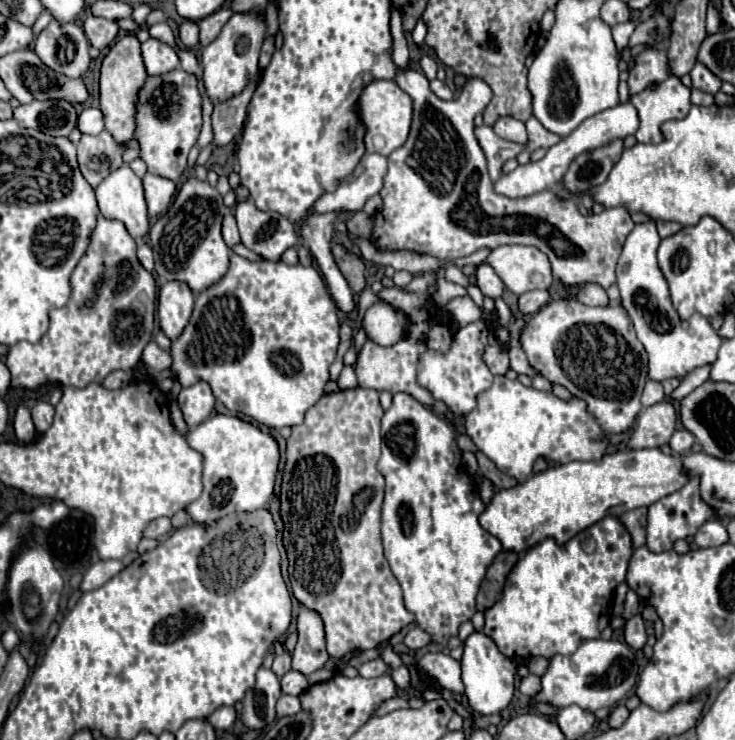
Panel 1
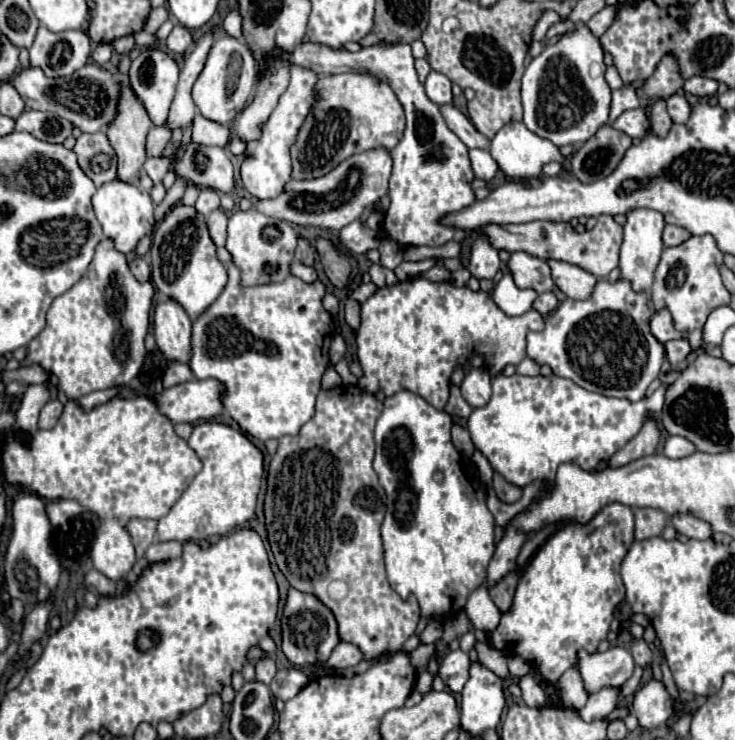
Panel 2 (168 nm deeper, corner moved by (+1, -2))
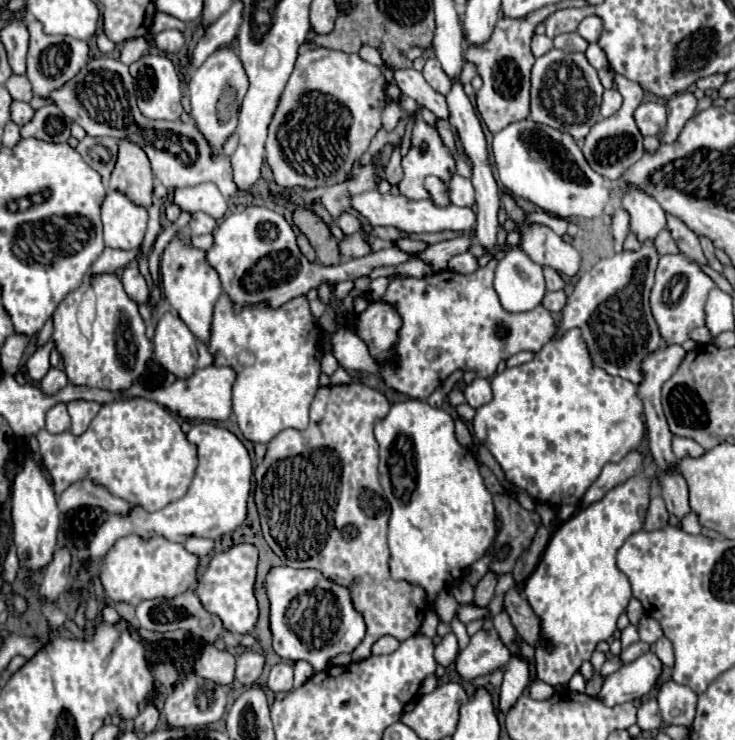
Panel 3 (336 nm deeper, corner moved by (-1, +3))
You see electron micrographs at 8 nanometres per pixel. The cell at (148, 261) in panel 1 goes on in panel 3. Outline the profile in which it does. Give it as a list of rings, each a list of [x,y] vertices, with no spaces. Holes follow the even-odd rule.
[[[130,263],[130,265],[124,269],[124,273],[122,273],[122,285],[124,285],[124,291],[128,293],[128,297],[130,297],[134,303],[138,303],[138,305],[146,303],[146,299],[148,299],[148,295],[150,295],[150,287],[148,287],[146,279],[140,275],[136,263]]]

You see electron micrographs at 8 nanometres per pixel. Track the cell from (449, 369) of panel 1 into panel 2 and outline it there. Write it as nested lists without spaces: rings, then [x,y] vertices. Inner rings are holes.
[[[470,368],[460,386],[462,398],[472,406],[486,406],[490,400],[490,372],[484,368]]]

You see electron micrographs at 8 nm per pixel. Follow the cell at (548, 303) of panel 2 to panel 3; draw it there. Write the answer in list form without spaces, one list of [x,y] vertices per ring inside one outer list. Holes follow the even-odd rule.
[[[548,291],[542,299],[542,305],[552,313],[560,313],[566,305],[566,293],[564,291]]]

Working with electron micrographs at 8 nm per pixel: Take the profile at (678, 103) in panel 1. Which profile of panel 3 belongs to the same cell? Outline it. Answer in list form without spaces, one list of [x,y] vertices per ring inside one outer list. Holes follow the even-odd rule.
[[[690,91],[678,93],[678,95],[674,95],[674,97],[668,99],[668,103],[666,103],[666,109],[668,109],[668,125],[666,125],[664,135],[660,137],[662,143],[674,143],[678,139],[678,135],[684,129],[686,121],[694,115],[696,103],[698,101],[696,101],[696,97]]]

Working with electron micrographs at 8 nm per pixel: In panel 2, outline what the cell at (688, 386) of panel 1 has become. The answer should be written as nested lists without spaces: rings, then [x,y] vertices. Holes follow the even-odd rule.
[[[498,374],[492,380],[492,400],[472,410],[468,432],[490,466],[512,484],[526,486],[532,480],[552,482],[562,462],[574,462],[584,470],[594,470],[618,448],[624,448],[640,432],[646,416],[662,410],[668,386],[662,384],[650,398],[628,402],[586,392],[572,380],[558,376],[528,378]]]

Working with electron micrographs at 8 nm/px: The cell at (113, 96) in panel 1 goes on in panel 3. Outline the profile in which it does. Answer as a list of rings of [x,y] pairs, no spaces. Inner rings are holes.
[[[128,139],[120,141],[118,161],[108,187],[124,193],[132,203],[148,209],[152,205],[152,183],[152,169],[148,167],[148,157],[144,151],[140,151],[134,143],[128,143]]]

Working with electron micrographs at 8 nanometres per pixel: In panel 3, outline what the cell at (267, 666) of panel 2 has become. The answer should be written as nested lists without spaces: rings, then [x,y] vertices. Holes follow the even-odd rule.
[[[244,651],[236,657],[234,679],[240,681],[242,685],[250,687],[260,677],[262,667],[264,667],[264,655],[254,653],[254,651]]]

